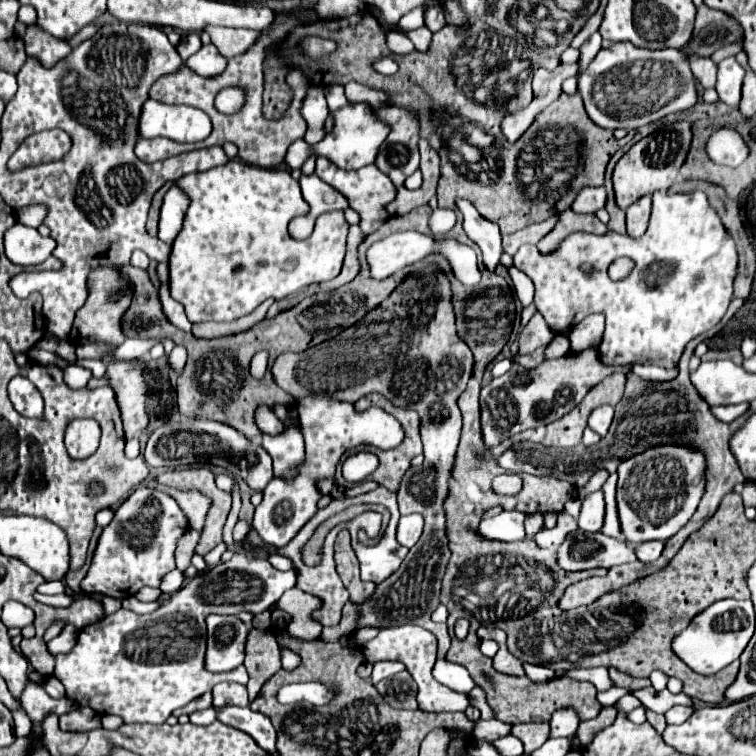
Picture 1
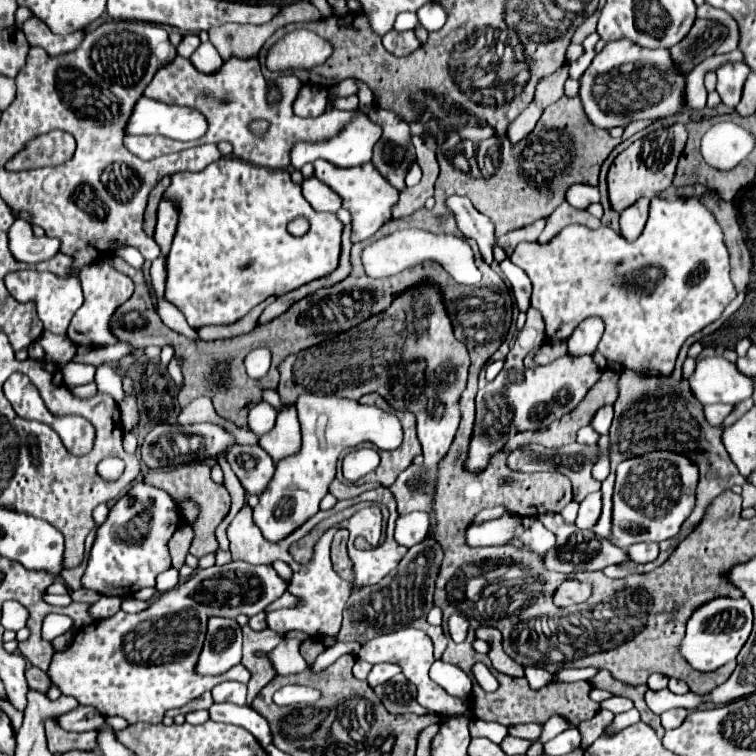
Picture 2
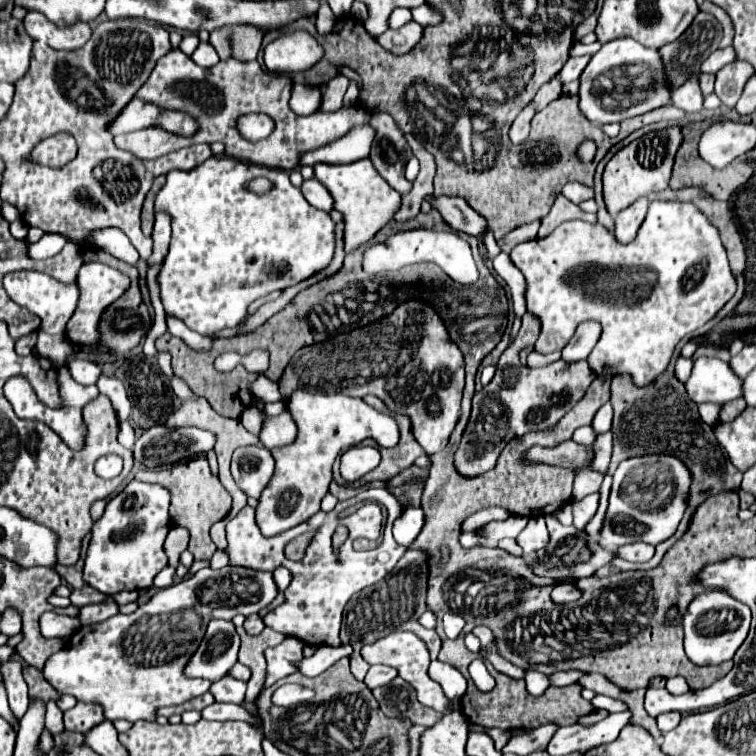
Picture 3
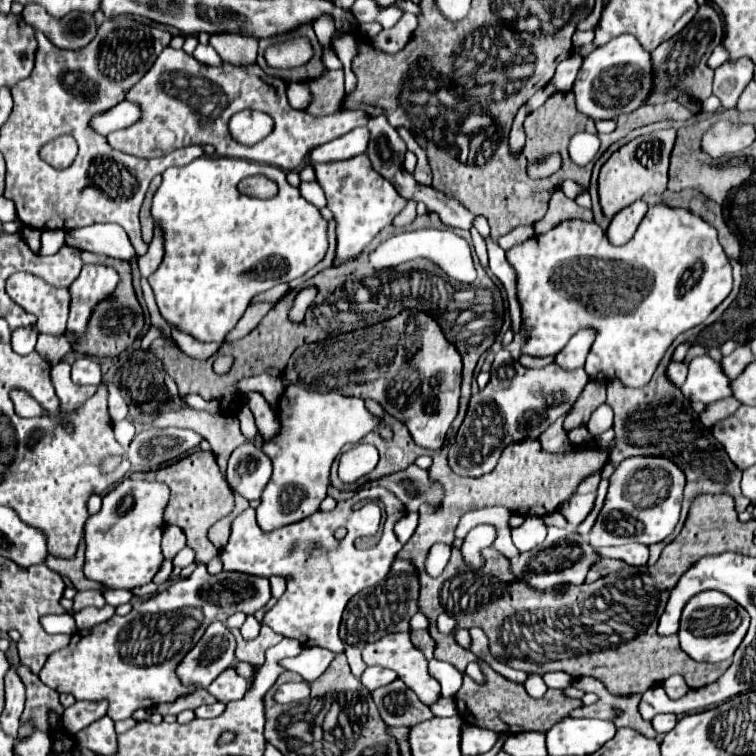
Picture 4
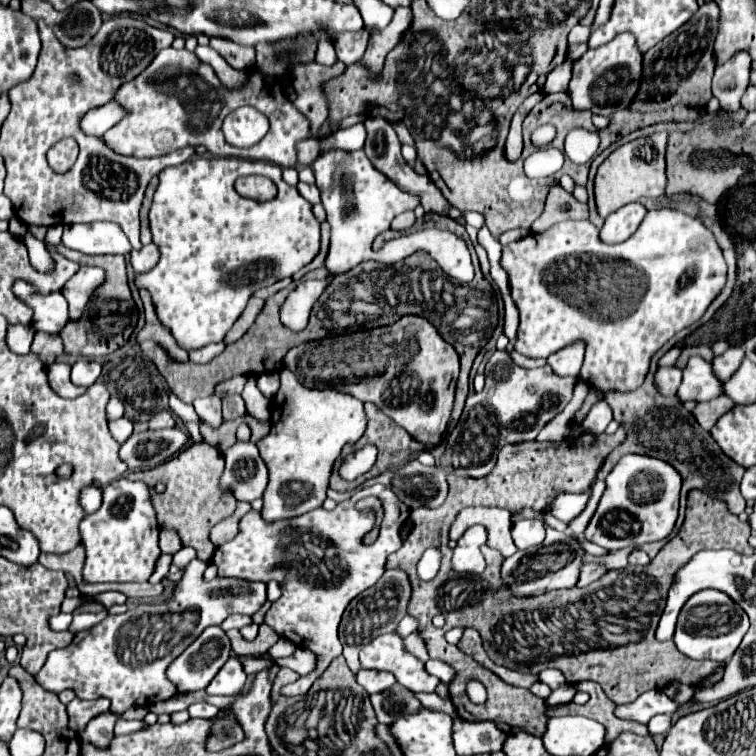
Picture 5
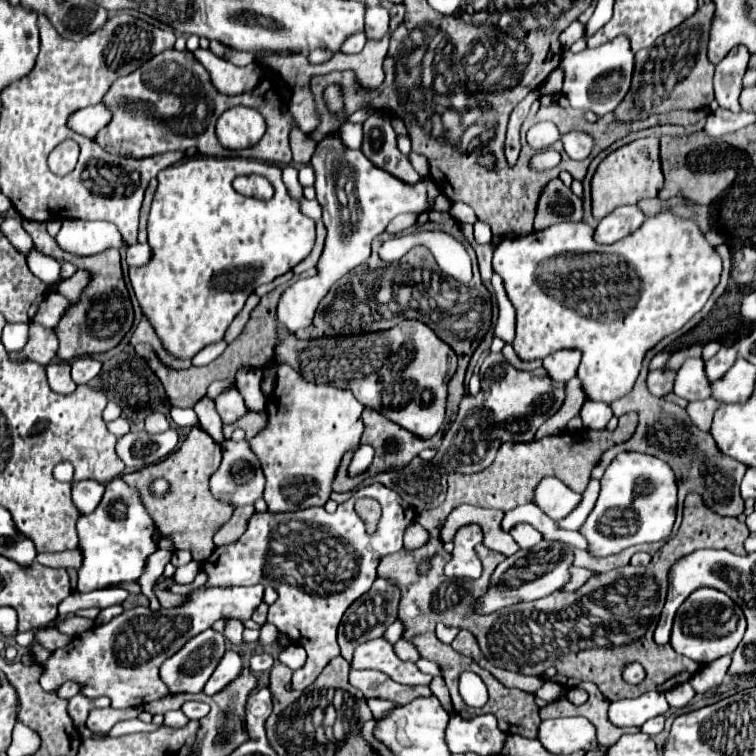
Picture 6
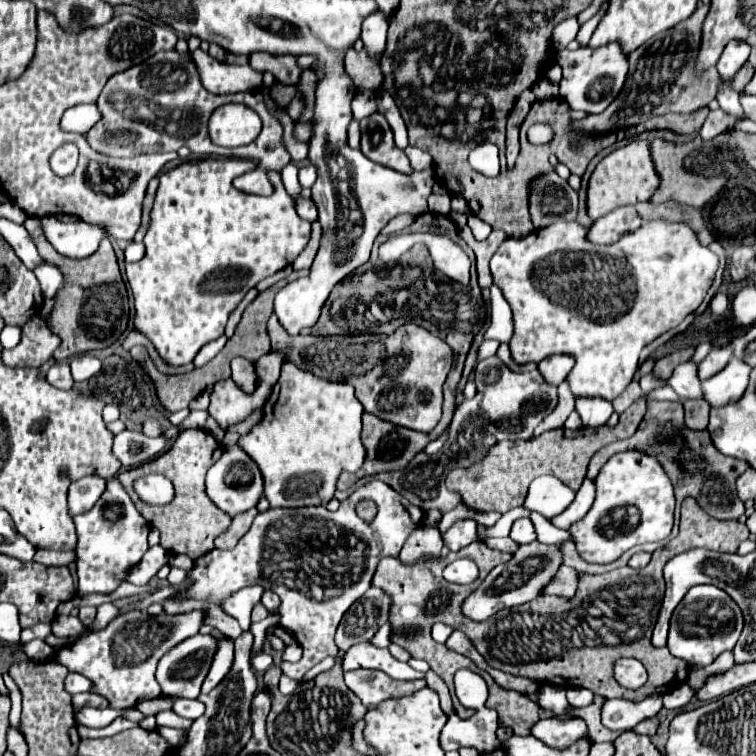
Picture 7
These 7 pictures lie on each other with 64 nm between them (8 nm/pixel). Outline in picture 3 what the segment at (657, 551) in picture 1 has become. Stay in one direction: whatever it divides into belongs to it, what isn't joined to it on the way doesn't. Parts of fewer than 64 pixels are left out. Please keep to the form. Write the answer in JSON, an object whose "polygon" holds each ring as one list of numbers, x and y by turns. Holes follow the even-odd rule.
{"polygon":[[634,542,634,544,626,544,620,548,620,556,628,562,648,562,654,556,654,546,644,544,644,542]]}

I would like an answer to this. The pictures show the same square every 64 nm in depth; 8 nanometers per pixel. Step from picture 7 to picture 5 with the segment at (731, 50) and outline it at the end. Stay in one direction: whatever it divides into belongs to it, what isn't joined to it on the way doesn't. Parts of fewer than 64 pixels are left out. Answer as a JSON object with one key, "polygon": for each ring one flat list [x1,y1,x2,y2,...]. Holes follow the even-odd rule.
{"polygon":[[736,52,730,60,716,66,714,80,712,80,712,92,720,100,720,108,738,112,740,110,740,98,748,86,750,76,750,54,748,52]]}

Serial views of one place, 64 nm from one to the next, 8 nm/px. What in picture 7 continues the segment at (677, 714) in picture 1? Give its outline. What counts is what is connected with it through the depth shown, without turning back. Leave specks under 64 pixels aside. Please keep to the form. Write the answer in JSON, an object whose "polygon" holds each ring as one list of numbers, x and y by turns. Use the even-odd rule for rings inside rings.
{"polygon":[[648,718,648,720,642,720,640,724,636,724,636,726,634,726,634,732,636,732,636,734,654,736,654,734,656,734,656,728,658,728,658,718]]}

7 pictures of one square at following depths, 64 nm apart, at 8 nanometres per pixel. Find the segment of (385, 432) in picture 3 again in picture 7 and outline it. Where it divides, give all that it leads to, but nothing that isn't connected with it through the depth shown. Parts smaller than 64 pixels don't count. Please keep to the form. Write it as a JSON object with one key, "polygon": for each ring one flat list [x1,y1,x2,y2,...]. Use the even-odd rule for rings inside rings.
{"polygon":[[294,362,282,364,282,374,268,402,264,416,246,436,240,436,238,446,258,464,264,478,264,496,272,508,300,508,328,504,334,498,336,482,342,472,356,473,363,465,366,451,361,442,362,404,354,388,346,382,328,382,308,370,298,368]]}

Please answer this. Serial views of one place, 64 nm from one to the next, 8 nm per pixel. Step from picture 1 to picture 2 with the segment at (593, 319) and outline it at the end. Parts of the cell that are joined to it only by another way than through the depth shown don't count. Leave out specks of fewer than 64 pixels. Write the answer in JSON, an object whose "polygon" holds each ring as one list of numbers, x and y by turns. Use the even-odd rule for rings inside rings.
{"polygon":[[586,318,574,334,568,338,568,356,592,354,604,332,604,324,598,318]]}

